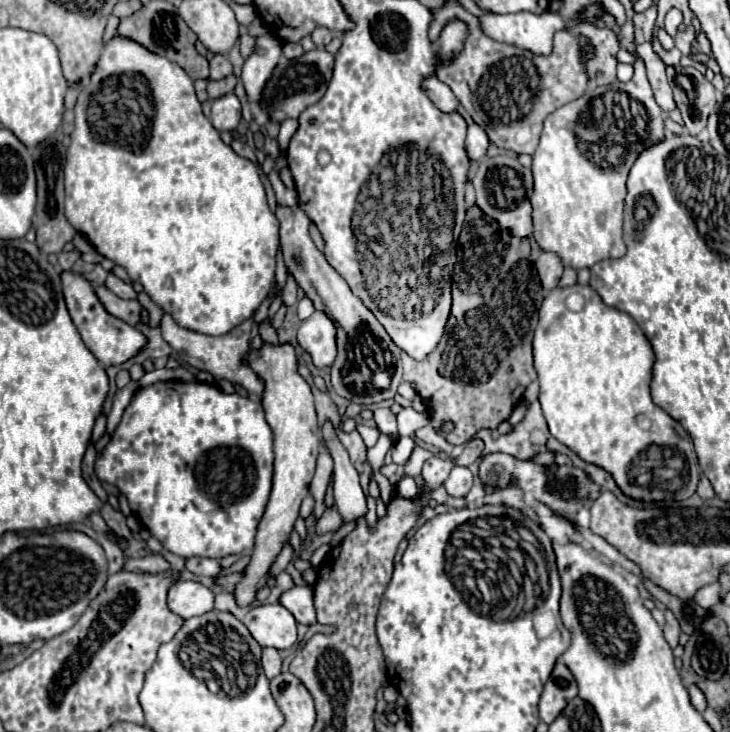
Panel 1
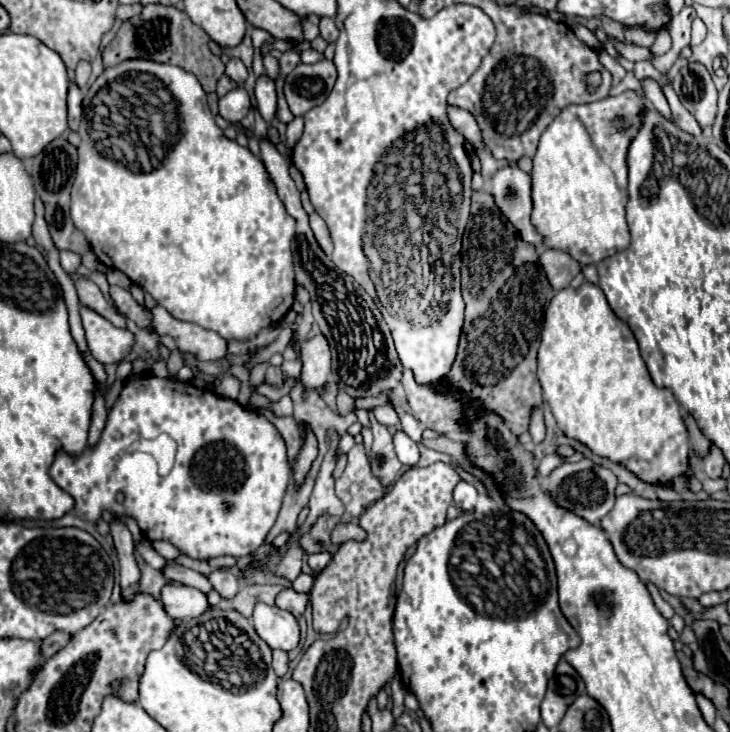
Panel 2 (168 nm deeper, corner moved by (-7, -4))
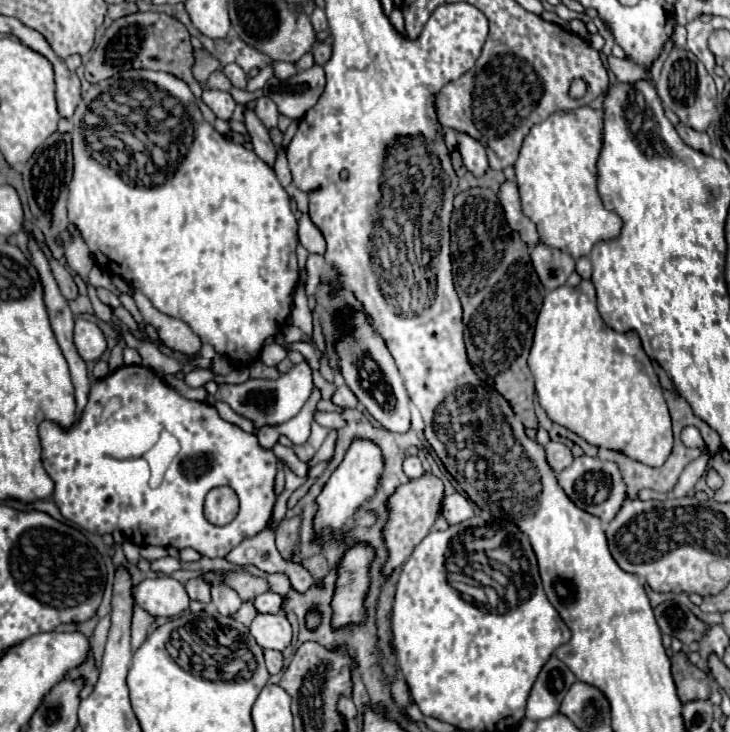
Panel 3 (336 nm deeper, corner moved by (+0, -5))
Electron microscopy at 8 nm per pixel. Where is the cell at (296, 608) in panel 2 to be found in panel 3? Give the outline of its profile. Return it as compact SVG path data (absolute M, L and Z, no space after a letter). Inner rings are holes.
M265 592L261 596L255 598L255 606L257 606L257 612L263 612L263 614L277 614L283 606L283 598L275 592Z

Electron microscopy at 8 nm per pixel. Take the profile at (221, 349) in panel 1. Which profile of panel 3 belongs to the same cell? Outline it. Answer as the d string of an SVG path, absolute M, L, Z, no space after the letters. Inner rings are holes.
M135 290L133 294L135 302L137 302L137 308L143 316L143 320L147 324L151 324L159 338L173 350L177 352L183 352L183 354L189 354L189 356L199 356L201 352L201 338L183 322L183 320L177 320L177 318L169 318L167 314L161 314L151 302L149 298L145 298L139 290Z

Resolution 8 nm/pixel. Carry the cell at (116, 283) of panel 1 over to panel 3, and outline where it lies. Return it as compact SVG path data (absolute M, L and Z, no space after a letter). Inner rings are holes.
M97 288L97 296L99 296L99 300L101 300L103 304L107 304L107 306L111 306L111 308L119 308L119 306L121 306L119 298L117 298L111 290L107 290L107 288Z

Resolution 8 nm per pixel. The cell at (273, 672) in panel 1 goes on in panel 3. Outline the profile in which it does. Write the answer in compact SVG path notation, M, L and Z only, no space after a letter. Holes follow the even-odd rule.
M265 650L265 662L269 674L279 674L283 668L283 656L277 650Z

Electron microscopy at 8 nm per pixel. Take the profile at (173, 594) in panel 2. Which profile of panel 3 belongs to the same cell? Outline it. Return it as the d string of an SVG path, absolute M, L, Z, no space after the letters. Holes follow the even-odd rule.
M167 576L143 580L139 586L133 588L133 596L137 606L159 618L179 616L183 610L189 608L191 602L183 584Z

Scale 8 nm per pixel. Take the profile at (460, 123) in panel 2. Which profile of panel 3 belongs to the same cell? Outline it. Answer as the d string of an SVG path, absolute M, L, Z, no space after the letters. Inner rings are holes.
M457 132L457 138L459 138L459 146L457 148L459 148L461 156L463 156L465 168L469 172L473 172L475 176L483 176L483 172L489 168L485 148L475 138L471 138L465 132Z

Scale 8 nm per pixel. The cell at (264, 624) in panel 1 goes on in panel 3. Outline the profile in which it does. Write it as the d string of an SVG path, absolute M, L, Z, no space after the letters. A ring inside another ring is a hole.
M257 614L249 630L261 648L285 650L291 644L291 624L283 614Z

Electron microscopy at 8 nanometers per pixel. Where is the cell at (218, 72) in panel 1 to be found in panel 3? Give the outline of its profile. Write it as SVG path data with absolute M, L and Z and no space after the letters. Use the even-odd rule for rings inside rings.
M227 64L227 66L223 68L223 74L231 80L231 84L233 84L233 86L237 86L237 88L243 88L243 90L245 90L247 76L245 76L245 72L241 70L241 66L239 66L239 64Z

